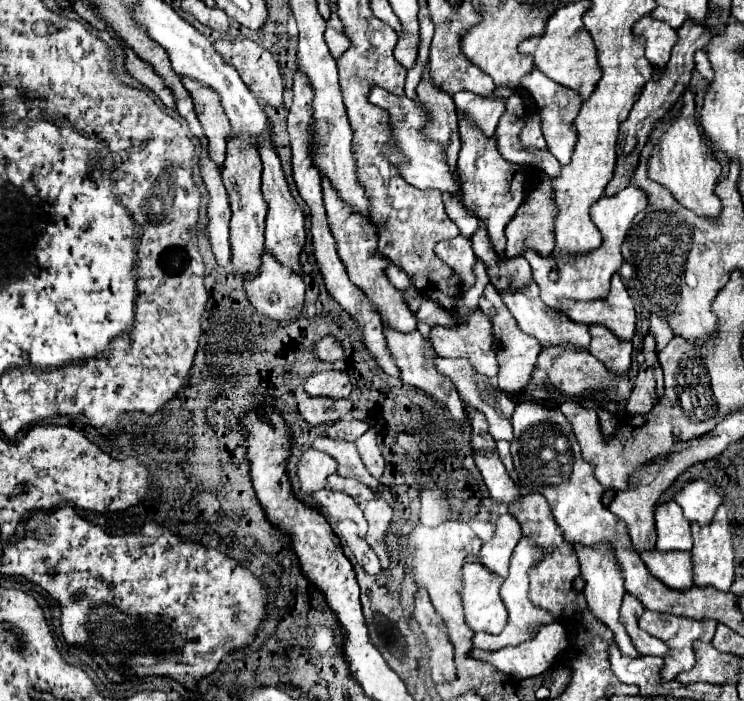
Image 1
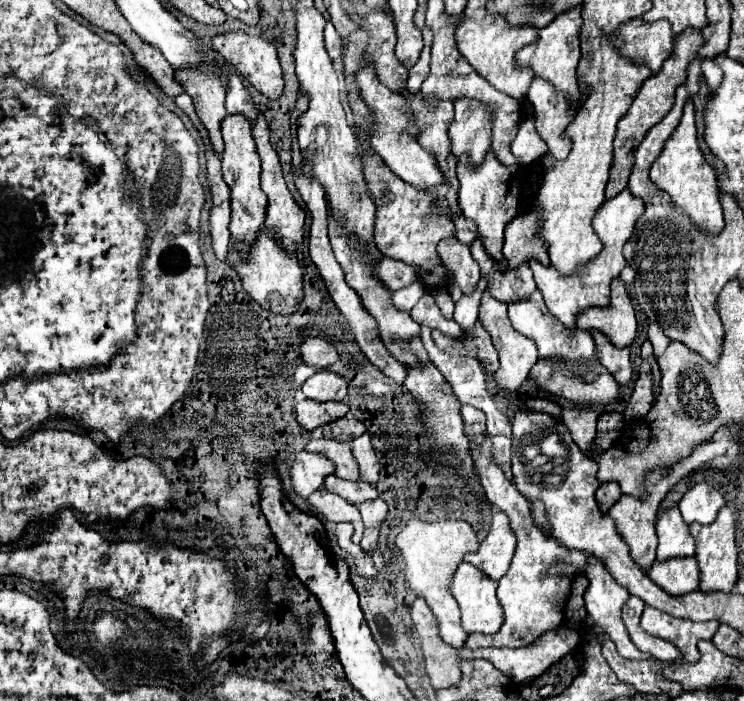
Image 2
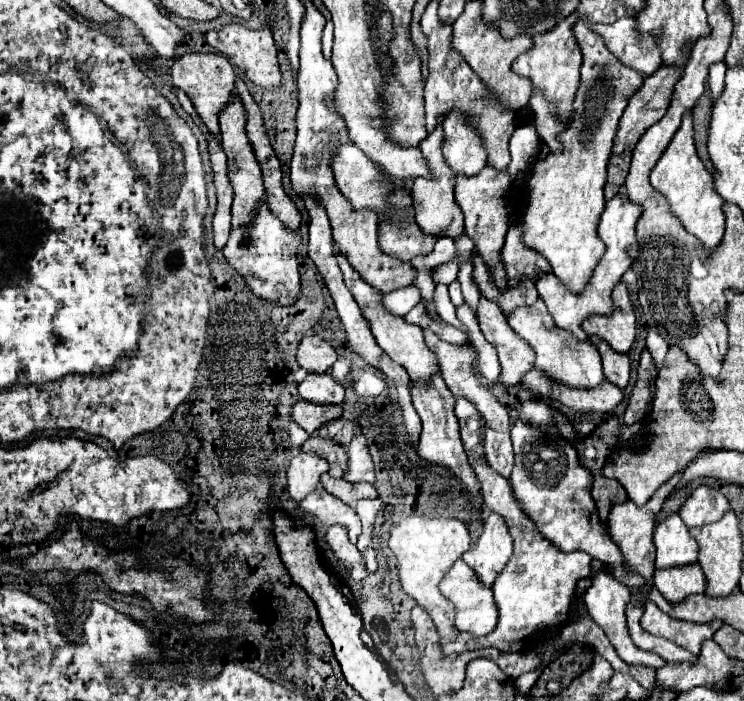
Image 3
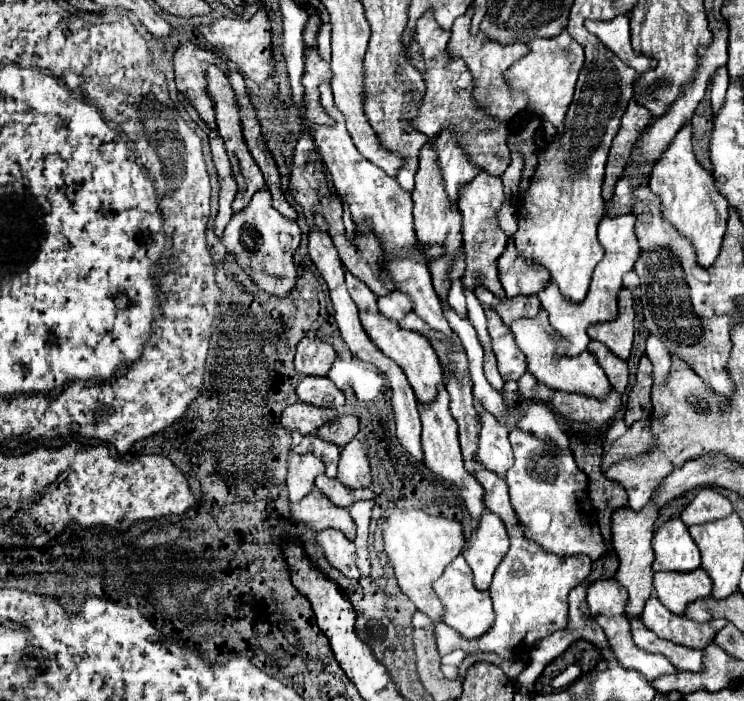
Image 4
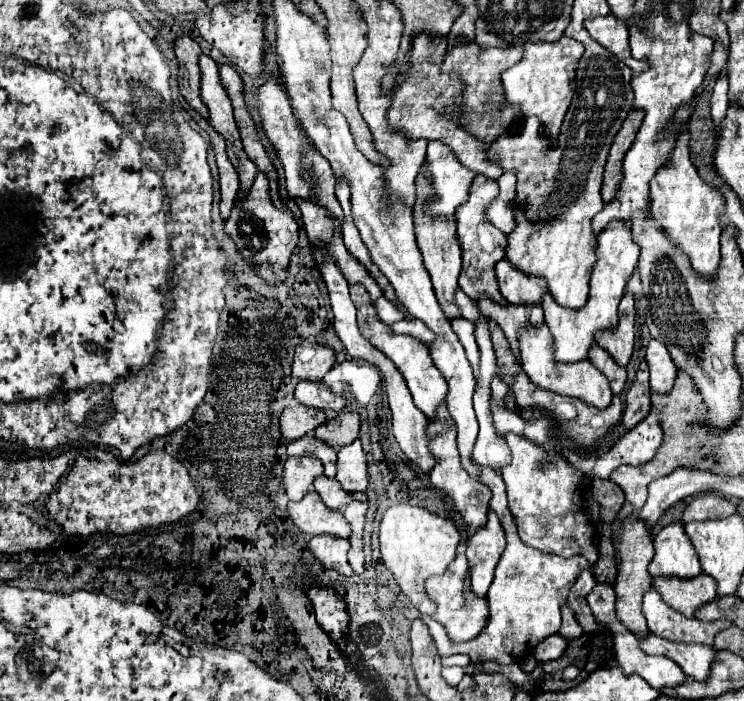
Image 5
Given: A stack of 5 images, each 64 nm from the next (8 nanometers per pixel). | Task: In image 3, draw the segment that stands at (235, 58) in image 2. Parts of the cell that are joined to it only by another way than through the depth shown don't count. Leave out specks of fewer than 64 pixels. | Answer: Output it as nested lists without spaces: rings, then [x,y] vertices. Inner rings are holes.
[[[228,24],[224,26],[222,30],[218,32],[208,32],[206,34],[206,40],[208,44],[228,56],[230,64],[240,68],[244,72],[244,76],[248,80],[252,80],[254,84],[266,88],[266,90],[274,90],[280,86],[280,66],[278,66],[278,50],[274,46],[274,40],[272,40],[272,32],[270,28],[262,28],[262,30],[248,30],[246,26],[238,26],[238,24]]]

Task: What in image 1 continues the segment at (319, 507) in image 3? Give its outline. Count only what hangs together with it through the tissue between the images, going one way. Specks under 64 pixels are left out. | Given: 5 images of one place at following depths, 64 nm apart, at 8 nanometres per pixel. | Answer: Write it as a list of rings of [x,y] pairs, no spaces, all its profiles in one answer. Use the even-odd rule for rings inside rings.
[[[330,488],[314,492],[312,496],[314,496],[314,500],[318,502],[318,506],[322,508],[322,512],[328,518],[332,518],[332,520],[346,520],[346,518],[350,518],[350,520],[354,520],[358,524],[360,536],[366,534],[368,522],[366,522],[360,506],[354,502],[352,496],[348,496],[344,492],[334,492]]]

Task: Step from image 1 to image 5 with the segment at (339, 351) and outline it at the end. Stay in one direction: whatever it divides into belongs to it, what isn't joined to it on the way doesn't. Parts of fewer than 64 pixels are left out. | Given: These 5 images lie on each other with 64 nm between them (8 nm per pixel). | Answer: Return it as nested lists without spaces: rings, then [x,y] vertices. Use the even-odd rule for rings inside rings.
[[[304,340],[298,344],[292,364],[292,376],[298,380],[322,380],[324,374],[334,366],[334,350],[326,344],[314,344]]]

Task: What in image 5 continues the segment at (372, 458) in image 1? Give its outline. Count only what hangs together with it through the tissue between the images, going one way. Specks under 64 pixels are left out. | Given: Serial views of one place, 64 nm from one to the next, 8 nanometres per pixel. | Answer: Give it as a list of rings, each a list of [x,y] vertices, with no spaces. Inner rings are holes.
[[[360,440],[338,450],[338,474],[336,480],[348,492],[364,492],[368,488],[366,456]]]

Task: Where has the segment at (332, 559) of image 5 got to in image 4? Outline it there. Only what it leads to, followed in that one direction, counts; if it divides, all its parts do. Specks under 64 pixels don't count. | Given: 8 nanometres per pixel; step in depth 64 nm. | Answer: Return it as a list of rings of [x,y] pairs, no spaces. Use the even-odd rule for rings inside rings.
[[[326,528],[316,540],[324,548],[326,558],[334,568],[344,572],[348,578],[360,578],[360,570],[356,566],[356,548],[340,530]]]

